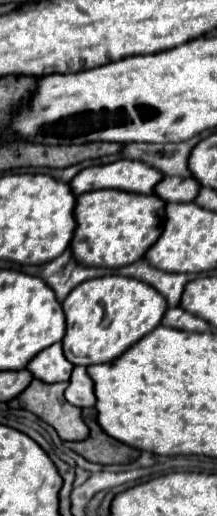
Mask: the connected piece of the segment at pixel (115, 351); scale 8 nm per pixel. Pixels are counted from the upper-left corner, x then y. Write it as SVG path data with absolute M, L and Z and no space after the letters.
M113 274L79 284L63 302L67 320L67 330L63 336L65 358L73 366L111 362L155 330L161 324L165 310L165 298L153 286L135 278Z

